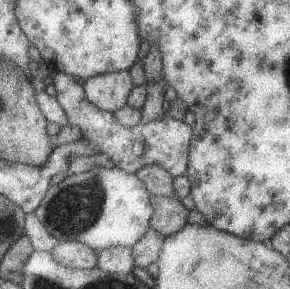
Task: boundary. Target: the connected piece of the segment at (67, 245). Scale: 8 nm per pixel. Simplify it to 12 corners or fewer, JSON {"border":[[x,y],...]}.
{"border":[[61,241],[51,253],[75,269],[98,267],[98,252],[78,241]]}

